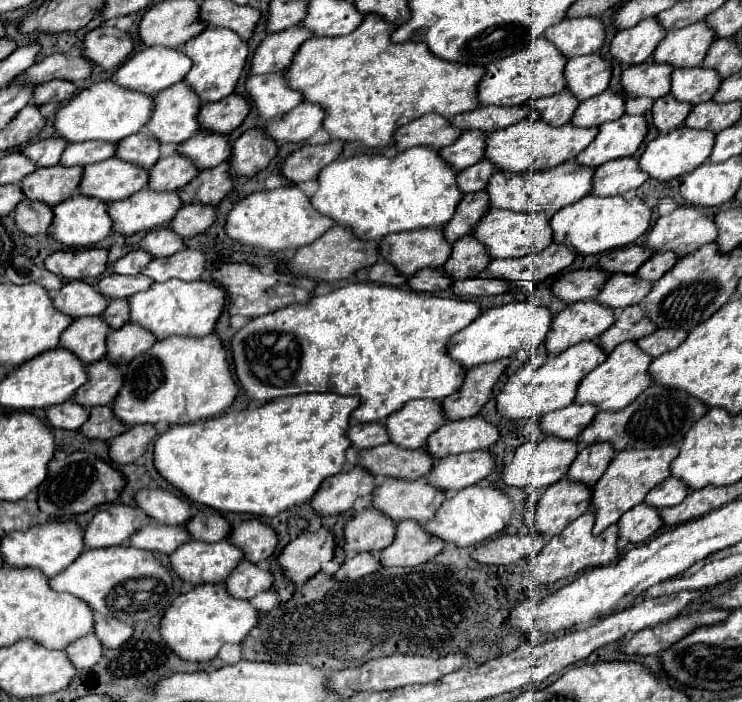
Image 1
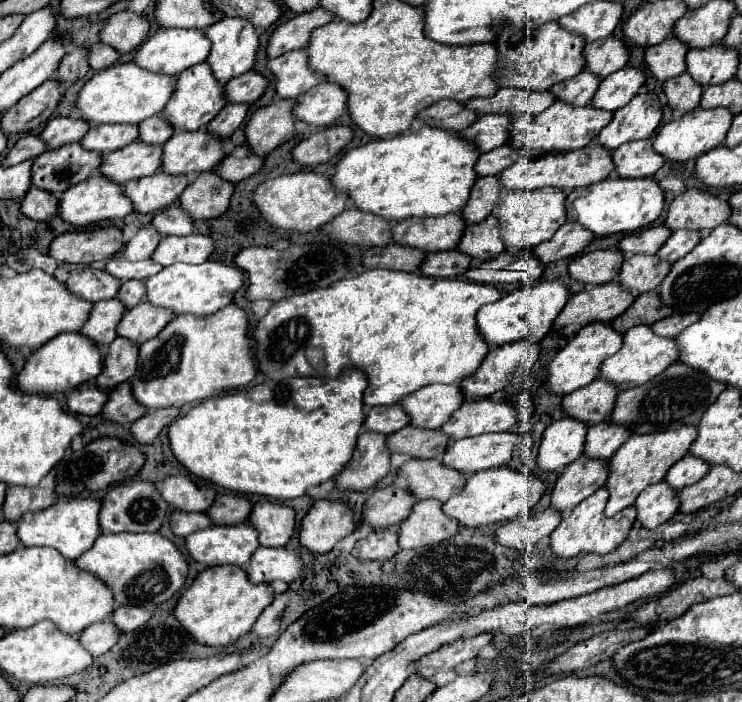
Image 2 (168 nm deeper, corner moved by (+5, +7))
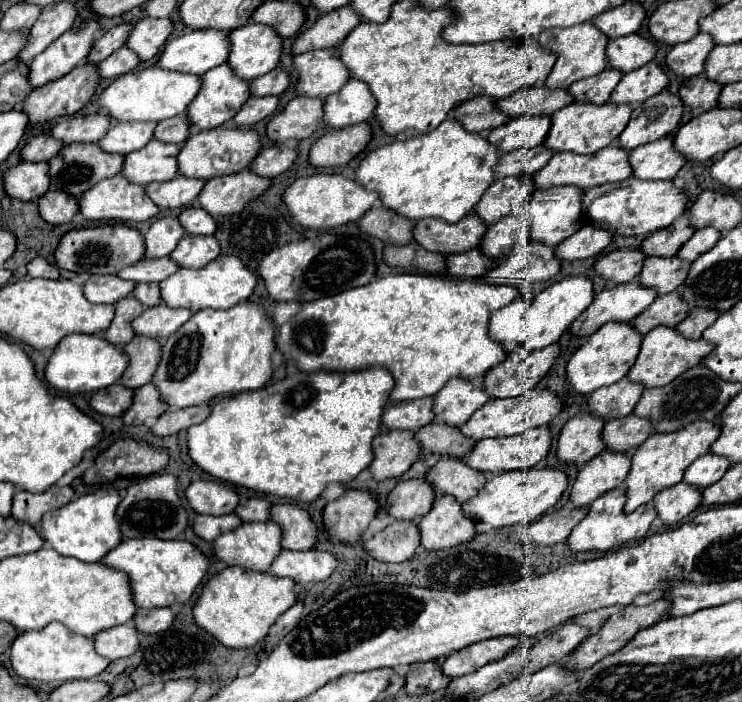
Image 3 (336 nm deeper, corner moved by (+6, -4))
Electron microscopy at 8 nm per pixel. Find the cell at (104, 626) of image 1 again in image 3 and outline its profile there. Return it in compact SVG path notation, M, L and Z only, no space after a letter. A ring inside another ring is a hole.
M154 607L154 609L138 609L134 617L134 625L140 627L142 633L158 633L166 631L174 621L174 609L170 607Z

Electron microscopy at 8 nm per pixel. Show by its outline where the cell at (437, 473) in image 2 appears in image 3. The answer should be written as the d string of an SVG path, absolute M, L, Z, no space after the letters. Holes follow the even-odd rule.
M446 455L428 471L428 481L438 493L454 495L460 503L466 503L484 487L486 473L468 467L464 459Z

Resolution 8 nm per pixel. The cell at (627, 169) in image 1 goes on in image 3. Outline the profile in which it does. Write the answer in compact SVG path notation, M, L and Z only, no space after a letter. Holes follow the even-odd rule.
M662 137L630 151L630 165L636 179L674 179L684 163L686 159L674 149L672 137Z

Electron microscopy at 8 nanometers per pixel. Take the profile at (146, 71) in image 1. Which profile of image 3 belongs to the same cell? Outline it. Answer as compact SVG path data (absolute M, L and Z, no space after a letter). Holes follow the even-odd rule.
M194 29L172 39L158 61L160 67L170 71L184 71L204 75L212 67L228 61L228 33L218 29Z

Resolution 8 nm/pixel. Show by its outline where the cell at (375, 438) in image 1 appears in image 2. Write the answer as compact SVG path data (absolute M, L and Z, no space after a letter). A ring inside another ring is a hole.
M395 404L393 408L369 408L363 428L369 432L379 432L379 434L393 434L401 428L407 426L407 416L403 412L403 408L399 404Z

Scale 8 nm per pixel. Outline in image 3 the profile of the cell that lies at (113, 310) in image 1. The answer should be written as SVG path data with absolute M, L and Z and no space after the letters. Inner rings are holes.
M138 283L134 289L134 295L144 303L144 307L154 307L162 301L158 283Z

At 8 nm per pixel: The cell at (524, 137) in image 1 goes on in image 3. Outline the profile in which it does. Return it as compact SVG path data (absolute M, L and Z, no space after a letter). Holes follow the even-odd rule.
M574 101L552 115L552 129L544 141L544 145L552 151L572 151L572 153L596 153L608 145L612 145L620 133L626 129L632 115L632 105L616 105L616 103L580 103Z

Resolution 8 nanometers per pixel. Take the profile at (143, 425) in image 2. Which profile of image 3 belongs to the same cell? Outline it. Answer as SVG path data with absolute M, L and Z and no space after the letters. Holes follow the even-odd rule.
M198 405L198 407L188 407L188 409L168 409L164 415L158 417L152 431L160 437L174 435L182 429L202 423L210 415L210 411L212 411L210 405Z

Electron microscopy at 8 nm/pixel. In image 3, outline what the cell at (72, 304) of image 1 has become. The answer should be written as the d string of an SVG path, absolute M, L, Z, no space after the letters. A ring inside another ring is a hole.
M92 275L84 285L84 295L90 303L116 303L134 291L134 281L124 281L118 275Z

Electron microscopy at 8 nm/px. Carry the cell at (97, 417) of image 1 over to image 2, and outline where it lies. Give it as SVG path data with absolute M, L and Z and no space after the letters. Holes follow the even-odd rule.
M123 382L109 392L109 398L101 410L101 416L109 422L117 422L123 426L145 416L145 412L147 408L141 408L141 404L133 404L133 396L129 396L129 384Z

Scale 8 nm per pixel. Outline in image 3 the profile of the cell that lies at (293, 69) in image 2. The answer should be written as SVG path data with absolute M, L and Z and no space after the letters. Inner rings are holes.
M336 47L300 53L294 57L294 65L298 71L298 93L308 97L326 99L350 79L350 71L340 61Z

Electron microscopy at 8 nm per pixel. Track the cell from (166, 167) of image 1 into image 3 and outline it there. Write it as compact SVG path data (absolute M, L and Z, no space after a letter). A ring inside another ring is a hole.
M220 125L208 131L196 131L190 135L178 155L178 167L184 177L196 179L212 179L220 175L232 175L252 165L252 159L260 153L260 135L250 127L232 127Z

